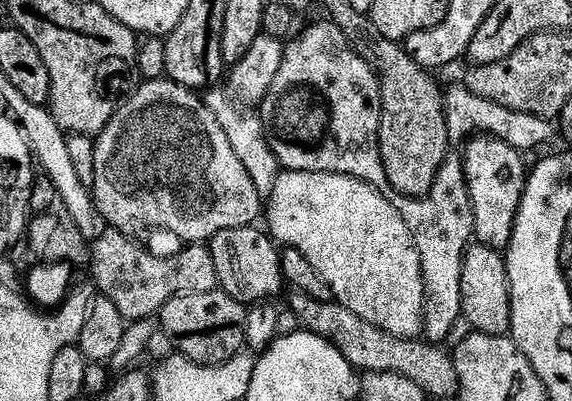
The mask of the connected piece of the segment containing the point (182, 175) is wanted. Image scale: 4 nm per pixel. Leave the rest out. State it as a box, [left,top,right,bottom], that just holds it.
[91,80,263,244]

